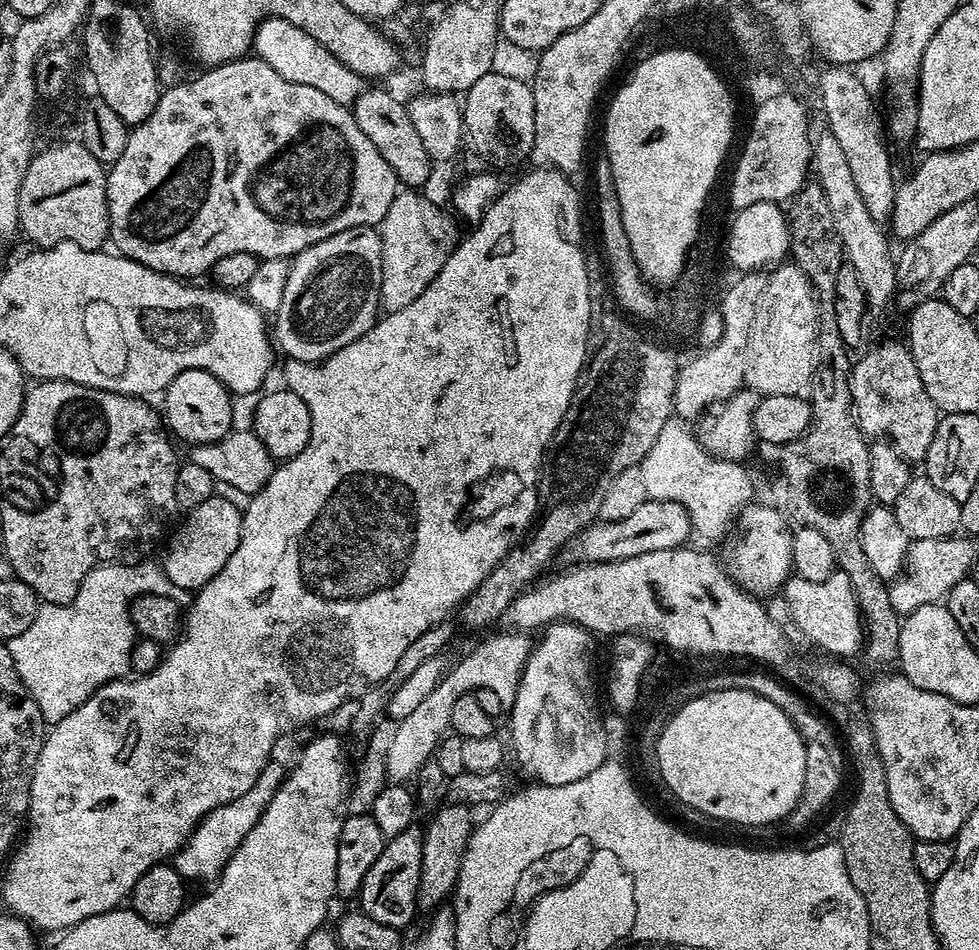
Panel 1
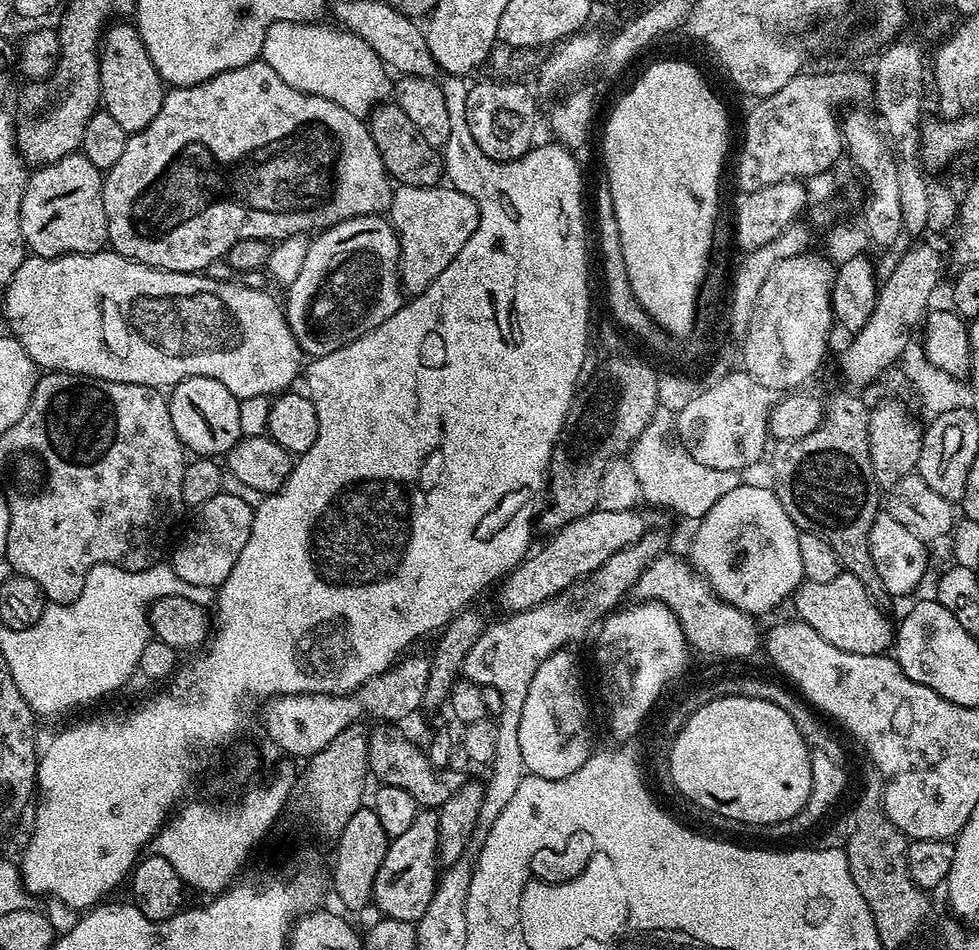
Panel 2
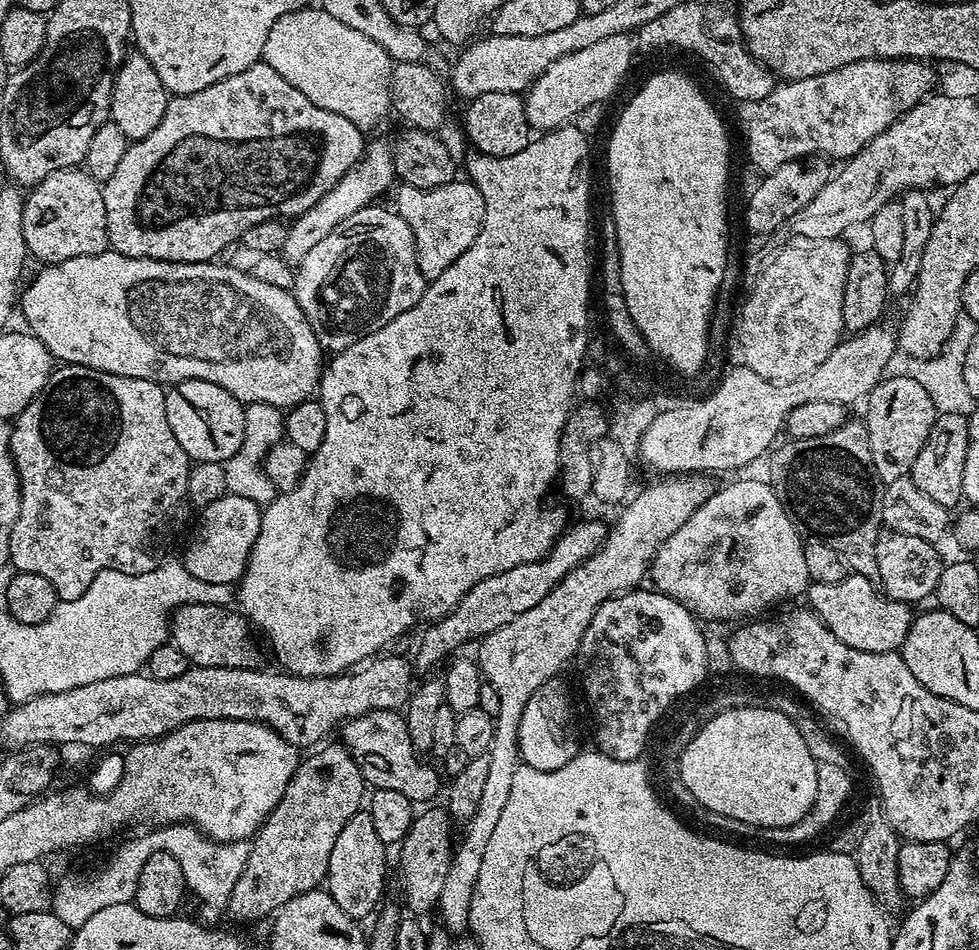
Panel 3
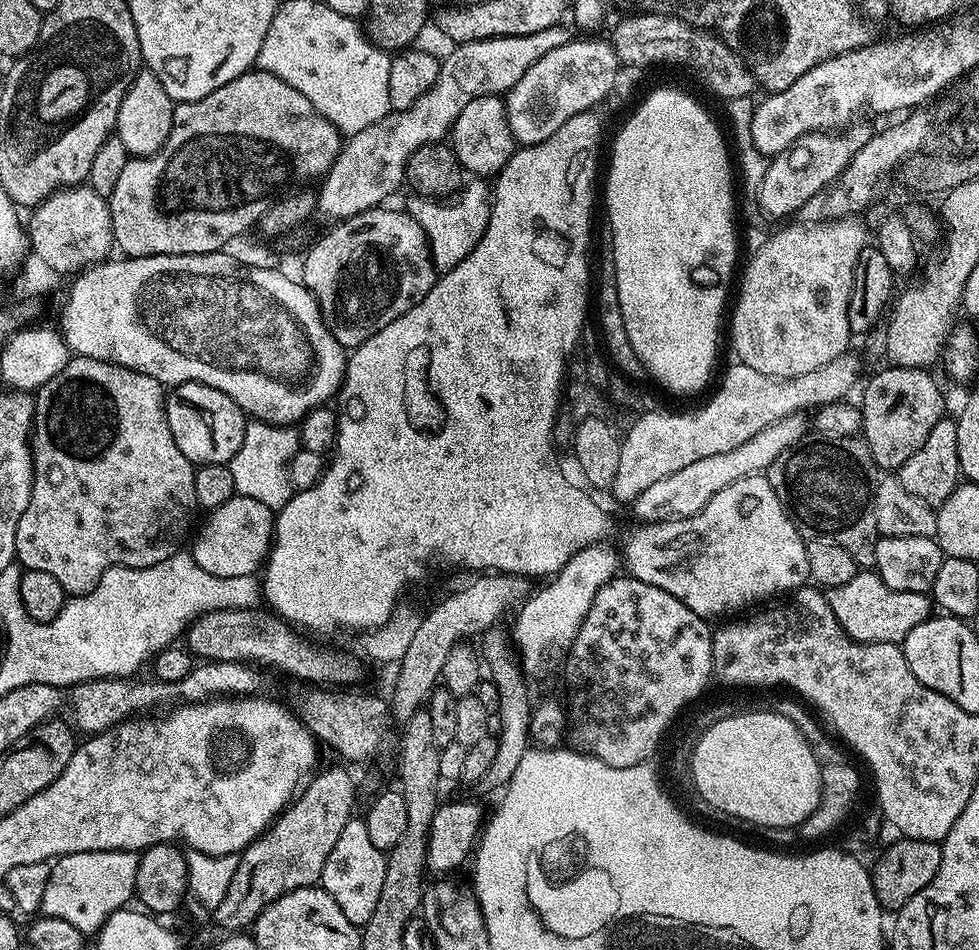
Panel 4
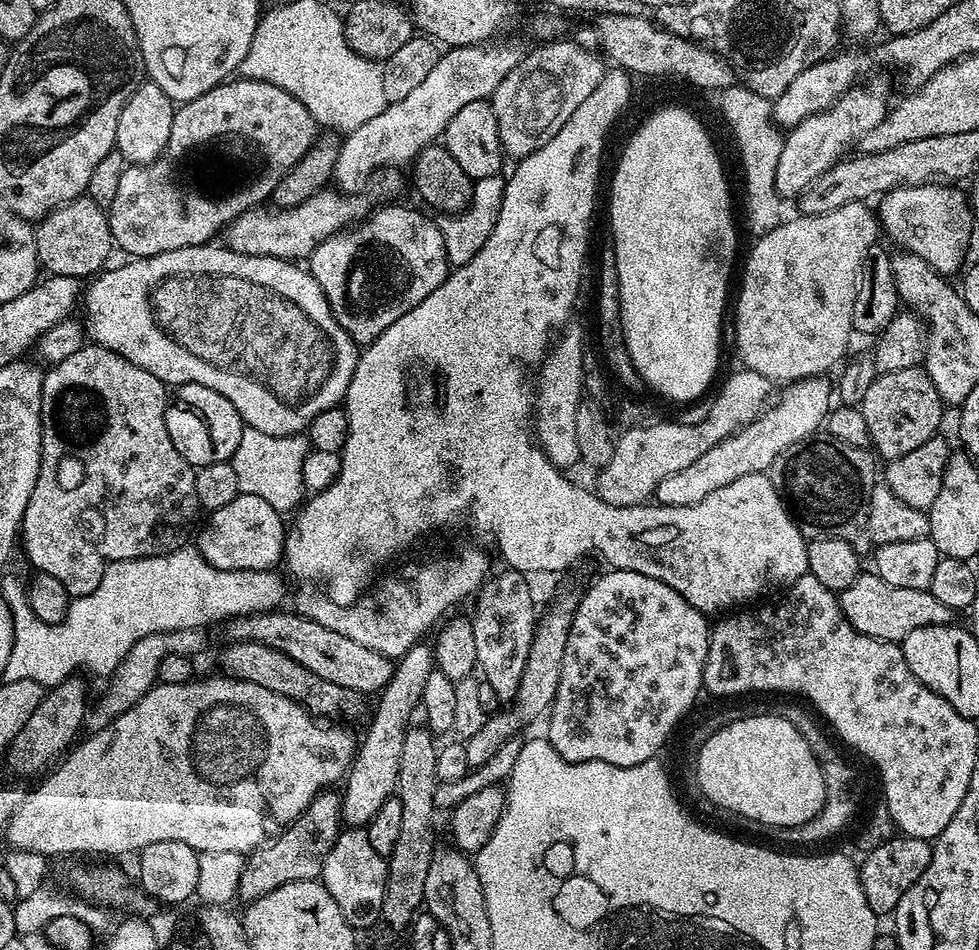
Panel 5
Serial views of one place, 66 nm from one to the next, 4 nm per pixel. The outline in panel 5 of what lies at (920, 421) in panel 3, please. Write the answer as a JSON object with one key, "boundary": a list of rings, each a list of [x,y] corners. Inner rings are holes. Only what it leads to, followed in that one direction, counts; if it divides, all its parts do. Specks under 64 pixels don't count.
{"boundary":[[[917,366],[910,370],[879,373],[866,390],[859,409],[868,427],[871,447],[889,461],[902,458],[902,454],[910,454],[910,450],[918,450],[918,446],[937,435],[941,431],[940,419],[944,416],[946,405],[940,399],[938,390],[934,390],[934,382],[930,382],[928,373]]]}

